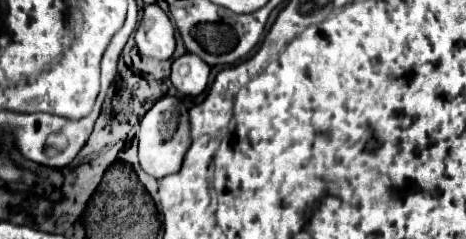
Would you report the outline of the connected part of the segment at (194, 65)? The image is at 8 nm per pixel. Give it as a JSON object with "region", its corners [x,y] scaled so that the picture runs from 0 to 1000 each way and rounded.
{"region":[[[397,218],[367,268],[367,343],[384,385],[423,402],[448,343],[448,276],[423,226]]]}

